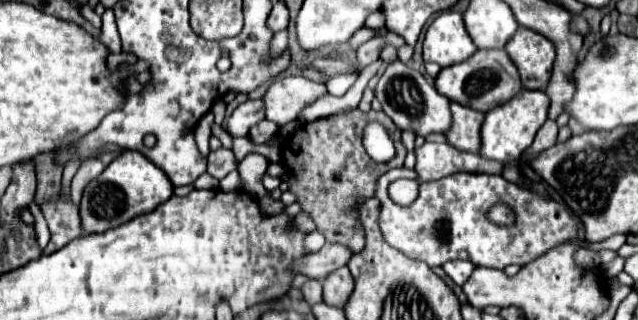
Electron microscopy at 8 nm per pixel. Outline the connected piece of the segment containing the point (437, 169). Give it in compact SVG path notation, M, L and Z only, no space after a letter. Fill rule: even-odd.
M425 143L415 149L417 165L421 181L435 181L457 171L473 171L473 173L501 173L503 165L499 161L485 161L485 157L475 153L459 151L445 143Z

